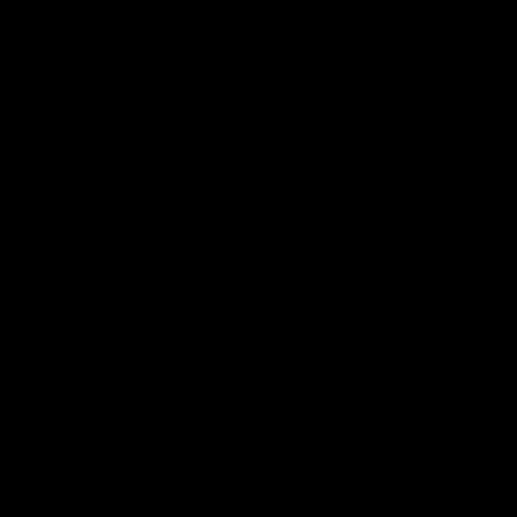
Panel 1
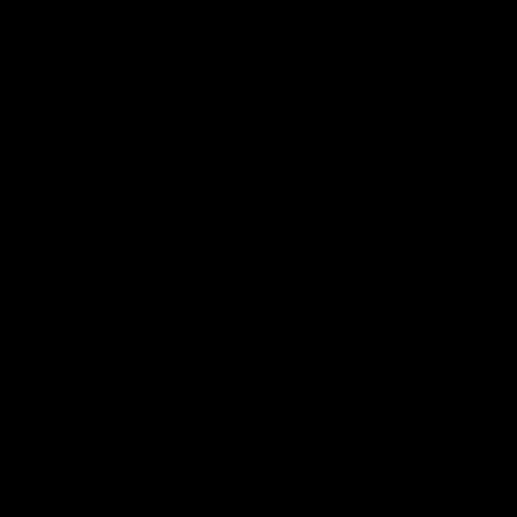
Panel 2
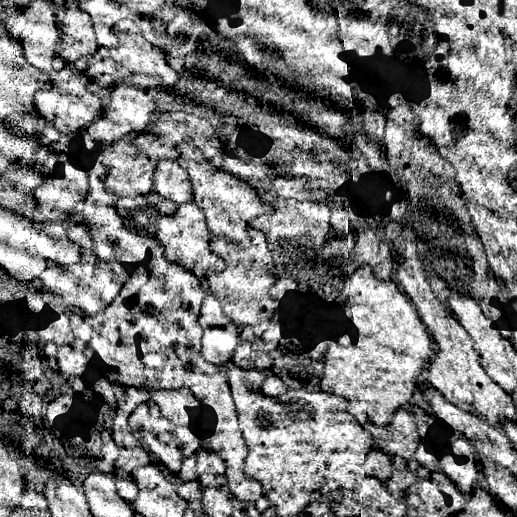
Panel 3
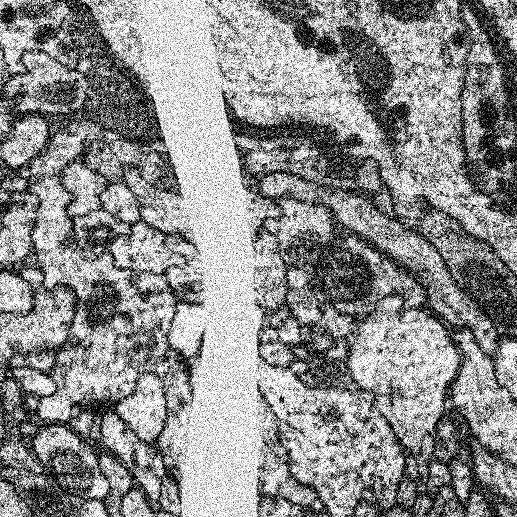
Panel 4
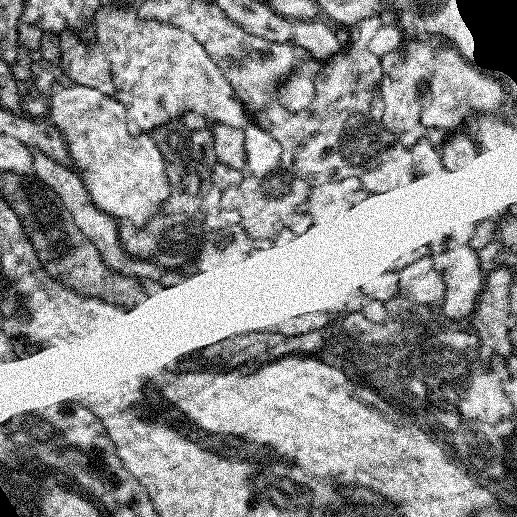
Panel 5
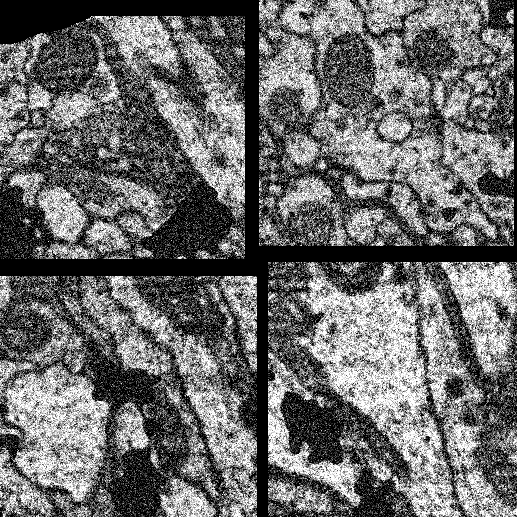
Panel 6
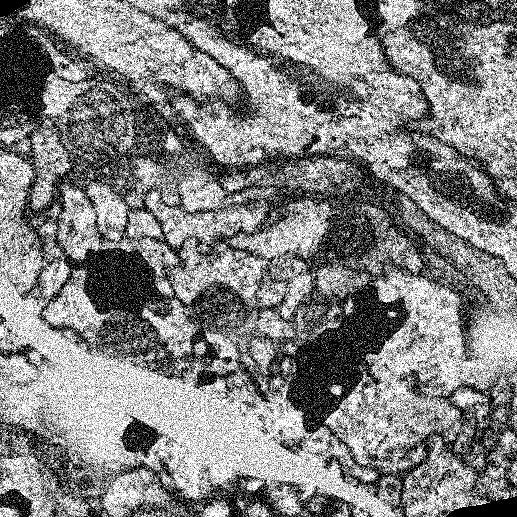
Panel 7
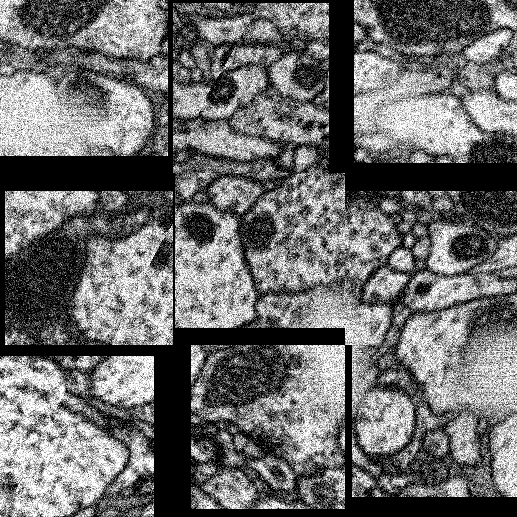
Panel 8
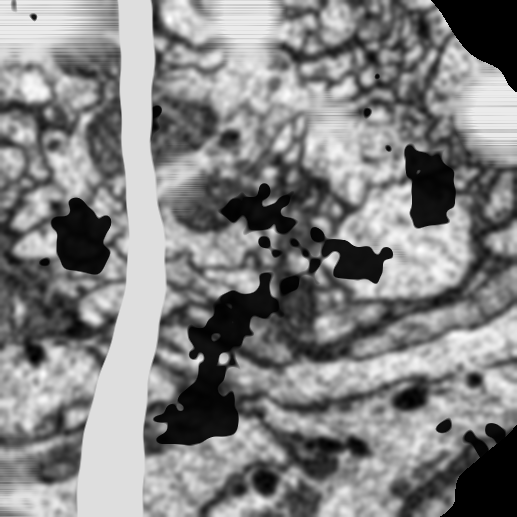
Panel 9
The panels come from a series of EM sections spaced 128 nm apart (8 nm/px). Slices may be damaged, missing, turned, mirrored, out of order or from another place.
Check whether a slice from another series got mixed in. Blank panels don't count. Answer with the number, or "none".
8

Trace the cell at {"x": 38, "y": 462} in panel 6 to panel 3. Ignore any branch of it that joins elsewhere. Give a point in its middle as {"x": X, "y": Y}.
{"x": 372, "y": 326}

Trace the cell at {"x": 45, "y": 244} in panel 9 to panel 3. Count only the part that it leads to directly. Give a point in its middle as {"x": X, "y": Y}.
{"x": 130, "y": 172}

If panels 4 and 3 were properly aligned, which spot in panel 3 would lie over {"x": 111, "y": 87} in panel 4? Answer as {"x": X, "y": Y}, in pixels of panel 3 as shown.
{"x": 216, "y": 79}

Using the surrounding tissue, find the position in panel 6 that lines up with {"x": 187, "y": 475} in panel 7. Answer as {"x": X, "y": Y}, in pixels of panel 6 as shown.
{"x": 355, "y": 174}

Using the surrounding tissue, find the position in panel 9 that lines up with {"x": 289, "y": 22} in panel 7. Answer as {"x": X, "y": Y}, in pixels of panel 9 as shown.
{"x": 152, "y": 490}

